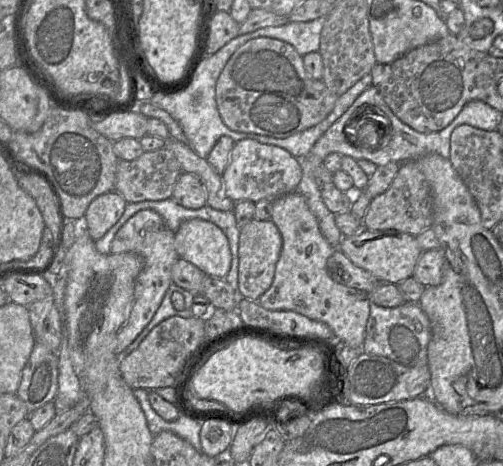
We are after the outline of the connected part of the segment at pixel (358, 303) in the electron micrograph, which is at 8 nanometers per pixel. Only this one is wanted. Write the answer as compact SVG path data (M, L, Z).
M297 191L277 198L272 202L270 220L281 234L282 249L272 284L258 299L259 305L267 310L293 311L323 322L334 334L334 339L329 341L341 340L361 349L370 313L369 294L341 285L329 276L326 263L337 247L330 245L322 235L305 198Z

